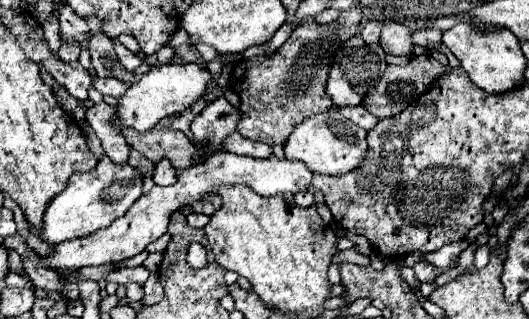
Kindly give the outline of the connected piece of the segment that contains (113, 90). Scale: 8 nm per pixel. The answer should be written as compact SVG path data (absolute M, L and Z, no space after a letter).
M94 78L94 84L92 84L100 94L104 96L114 96L114 98L120 98L126 90L128 90L128 84L118 80L118 78Z

